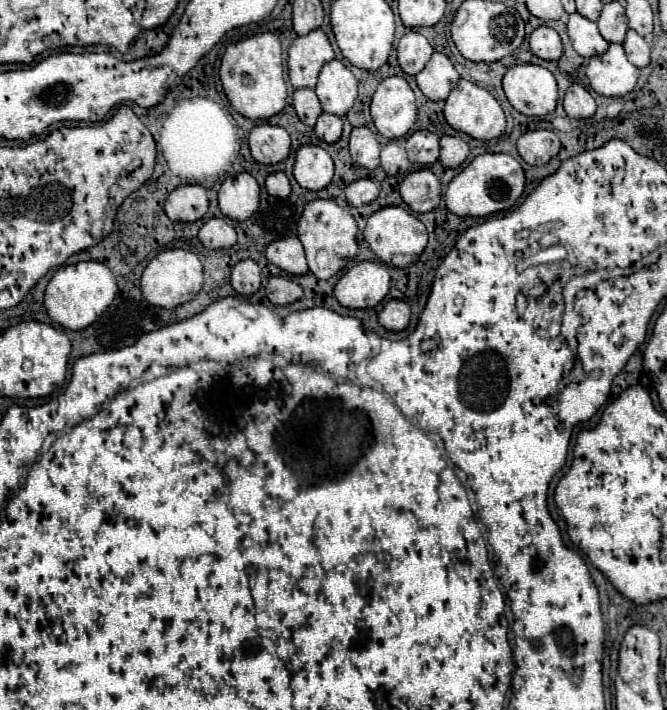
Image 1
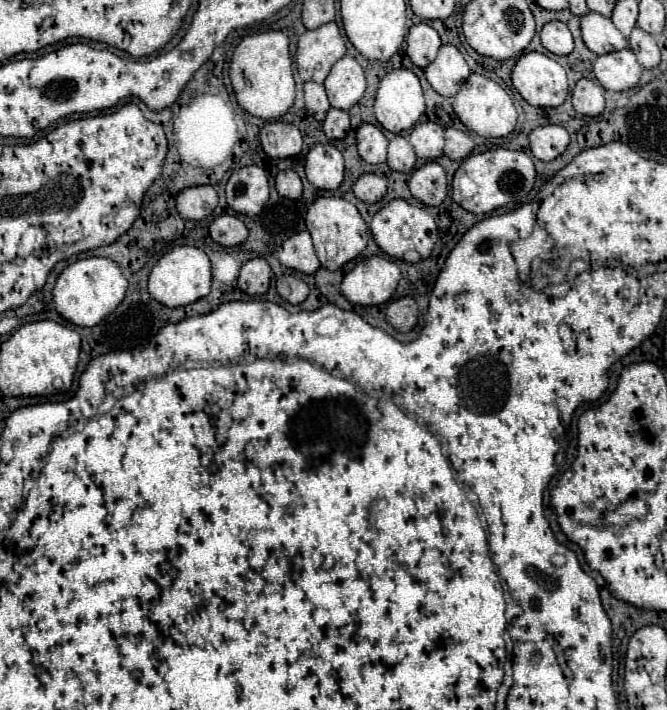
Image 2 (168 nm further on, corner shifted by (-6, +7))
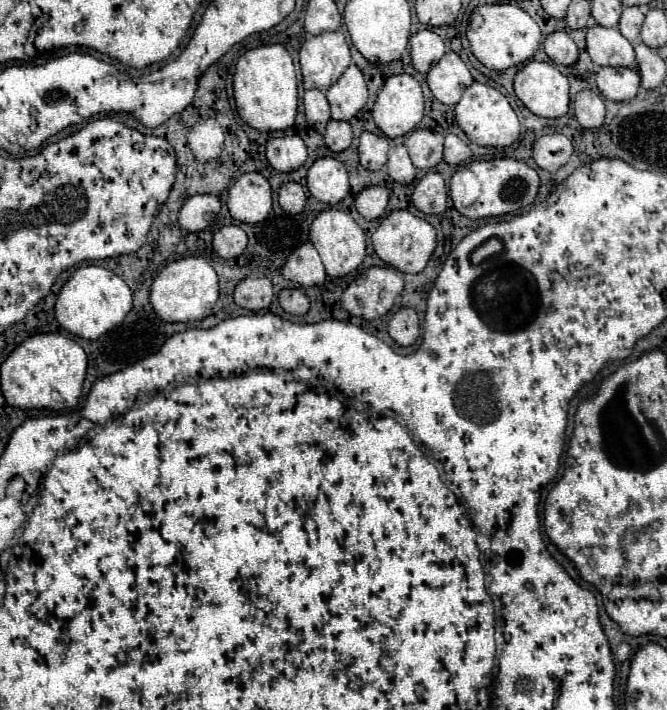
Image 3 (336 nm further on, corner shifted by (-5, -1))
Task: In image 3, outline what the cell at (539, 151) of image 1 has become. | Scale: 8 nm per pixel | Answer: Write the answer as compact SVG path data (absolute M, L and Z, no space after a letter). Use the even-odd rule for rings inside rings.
M561 133L543 135L533 145L533 159L535 159L535 163L541 169L551 171L551 173L561 169L569 161L571 153L573 153L573 145Z

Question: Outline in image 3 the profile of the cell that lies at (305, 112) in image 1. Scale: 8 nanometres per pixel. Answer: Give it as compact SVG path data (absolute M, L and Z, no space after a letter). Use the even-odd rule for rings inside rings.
M311 89L311 91L305 91L305 115L307 115L307 121L309 125L317 131L317 133L325 133L325 127L331 119L329 115L329 103L327 103L327 97L323 91L317 91L317 89Z

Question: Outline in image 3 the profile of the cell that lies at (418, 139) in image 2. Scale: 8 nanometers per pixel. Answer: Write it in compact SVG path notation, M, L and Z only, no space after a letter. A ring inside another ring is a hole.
M417 129L407 137L405 147L417 169L433 169L443 159L443 135L437 131Z

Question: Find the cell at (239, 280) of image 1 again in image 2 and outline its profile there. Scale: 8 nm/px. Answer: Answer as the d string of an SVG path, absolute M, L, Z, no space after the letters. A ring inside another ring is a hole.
M260 257L246 261L240 269L238 287L248 295L264 295L270 287L270 265Z

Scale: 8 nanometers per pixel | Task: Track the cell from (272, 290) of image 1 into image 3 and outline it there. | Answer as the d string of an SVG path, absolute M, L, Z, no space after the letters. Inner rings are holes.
M283 289L279 293L279 305L291 315L305 315L309 311L309 299L299 289Z

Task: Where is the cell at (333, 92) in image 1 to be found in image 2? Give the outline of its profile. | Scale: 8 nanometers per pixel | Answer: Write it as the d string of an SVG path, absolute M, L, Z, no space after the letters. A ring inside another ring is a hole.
M344 55L330 69L330 75L326 77L324 87L328 93L330 105L336 109L348 111L352 105L356 105L362 99L366 91L364 69L354 57Z

